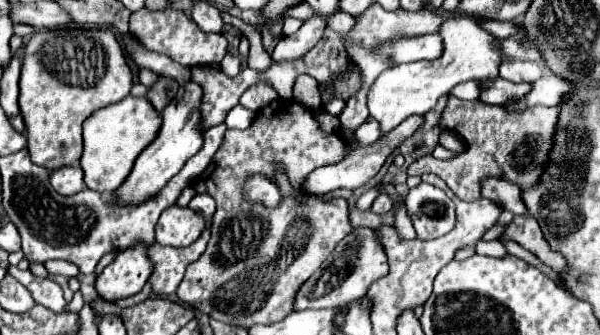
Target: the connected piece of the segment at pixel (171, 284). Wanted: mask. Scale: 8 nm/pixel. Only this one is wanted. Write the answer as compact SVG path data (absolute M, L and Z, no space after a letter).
M205 229L205 233L193 245L183 247L183 249L163 247L159 243L153 243L149 247L149 257L155 263L155 271L149 279L153 285L153 291L159 295L173 293L183 279L185 267L189 263L193 263L195 259L199 259L199 255L205 251L209 237L211 237L211 233L209 233L209 229Z

